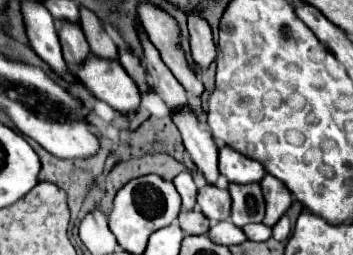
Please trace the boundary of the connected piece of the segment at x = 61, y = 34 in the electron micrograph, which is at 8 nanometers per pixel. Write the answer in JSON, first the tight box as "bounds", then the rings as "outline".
{"bounds":[58,20,90,70],"outline":[[[58,20],[58,38],[60,38],[60,44],[62,44],[62,54],[64,54],[64,60],[68,62],[68,68],[70,70],[76,70],[76,66],[86,58],[90,56],[90,46],[84,38],[84,32],[82,28],[76,24],[76,22],[70,22],[70,20]]]}

